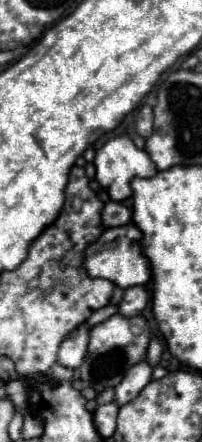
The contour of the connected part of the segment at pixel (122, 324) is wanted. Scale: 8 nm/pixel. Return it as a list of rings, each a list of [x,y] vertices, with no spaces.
[[[112,315],[104,323],[98,323],[90,329],[90,341],[88,341],[88,351],[86,357],[80,365],[80,381],[84,387],[92,387],[96,393],[102,393],[108,387],[116,387],[126,371],[140,363],[146,357],[150,343],[150,329],[144,321],[144,317],[120,317]]]

